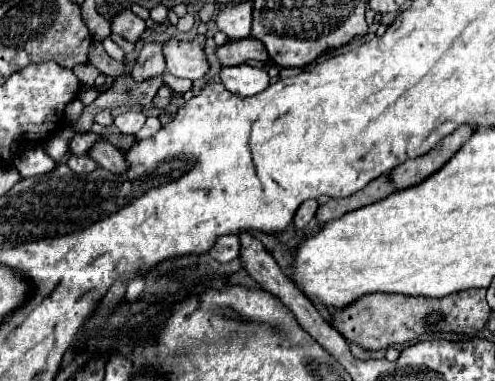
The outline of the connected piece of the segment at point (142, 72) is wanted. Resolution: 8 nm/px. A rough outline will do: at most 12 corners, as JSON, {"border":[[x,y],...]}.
{"border":[[162,42],[144,44],[132,70],[136,80],[166,70]]}

